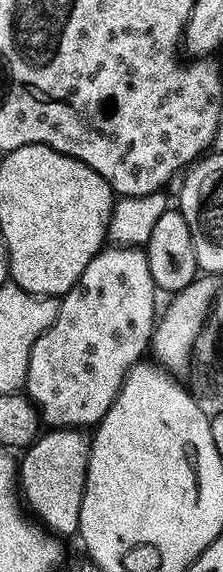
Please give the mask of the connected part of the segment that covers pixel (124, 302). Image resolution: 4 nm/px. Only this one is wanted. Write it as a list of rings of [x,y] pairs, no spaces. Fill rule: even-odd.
[[[107,246],[102,252],[98,252],[89,262],[89,266],[85,266],[85,270],[81,274],[79,283],[74,288],[70,288],[67,293],[59,300],[59,313],[55,319],[55,323],[47,327],[47,331],[43,335],[38,336],[35,345],[31,351],[29,358],[29,370],[27,371],[27,383],[25,385],[26,395],[32,404],[39,409],[39,415],[44,425],[51,428],[78,428],[86,429],[86,424],[90,426],[98,425],[99,421],[109,410],[109,406],[117,398],[117,394],[123,388],[123,379],[127,377],[127,371],[135,364],[140,363],[144,359],[145,353],[148,351],[151,334],[155,330],[157,323],[157,308],[155,312],[155,296],[157,297],[157,289],[153,282],[153,274],[149,274],[149,262],[147,261],[146,251],[139,246]]]

